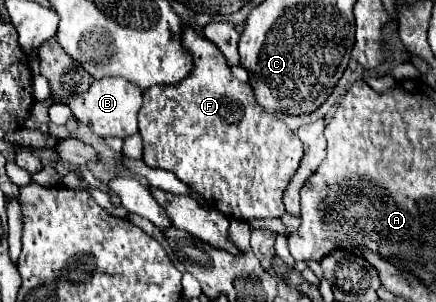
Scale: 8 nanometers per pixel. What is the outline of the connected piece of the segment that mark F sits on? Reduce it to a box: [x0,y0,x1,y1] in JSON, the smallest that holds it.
[138,27,302,221]

